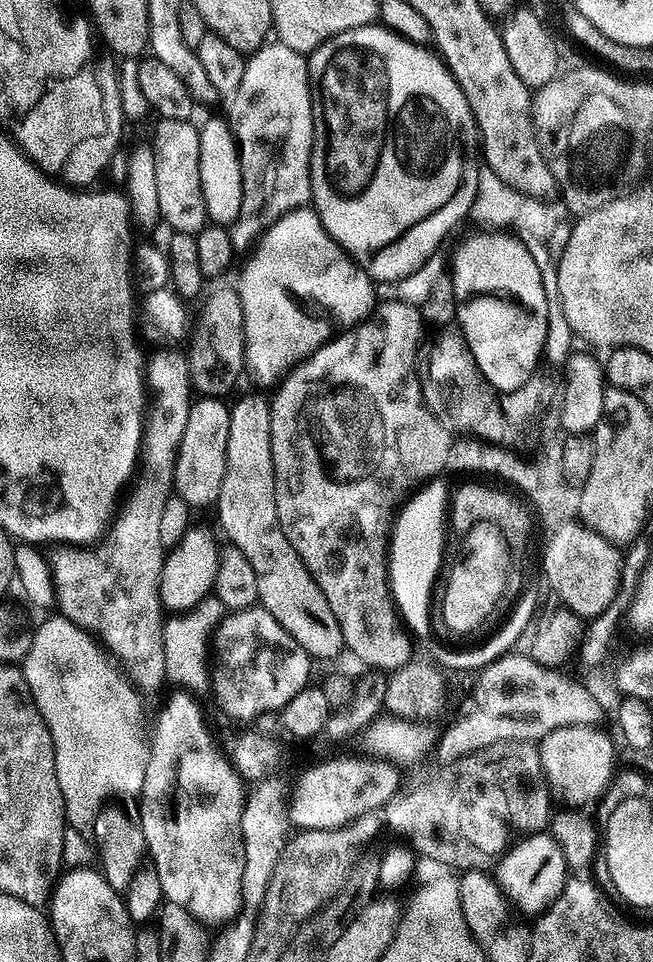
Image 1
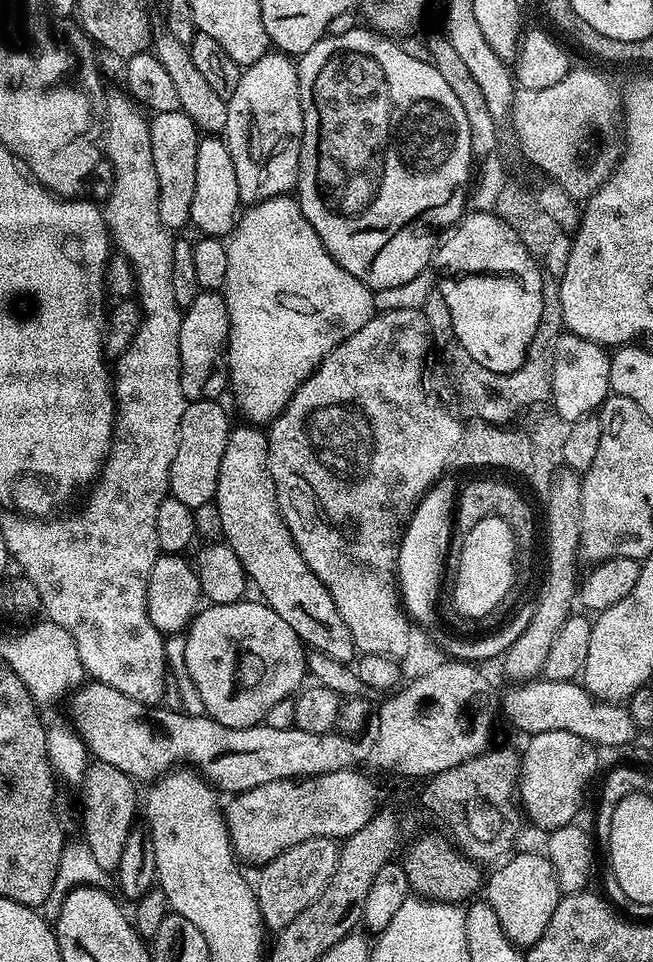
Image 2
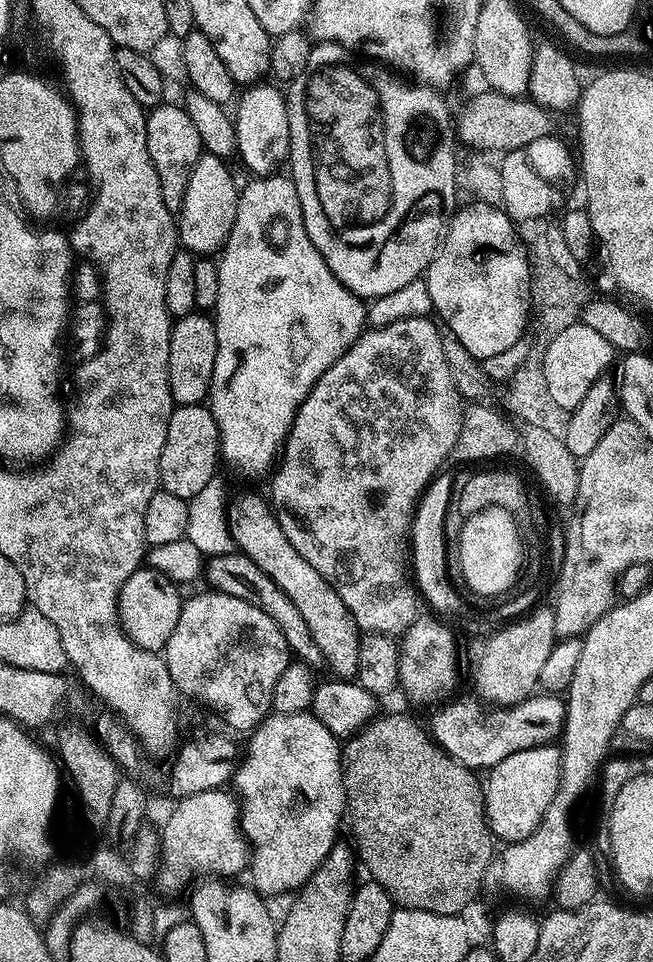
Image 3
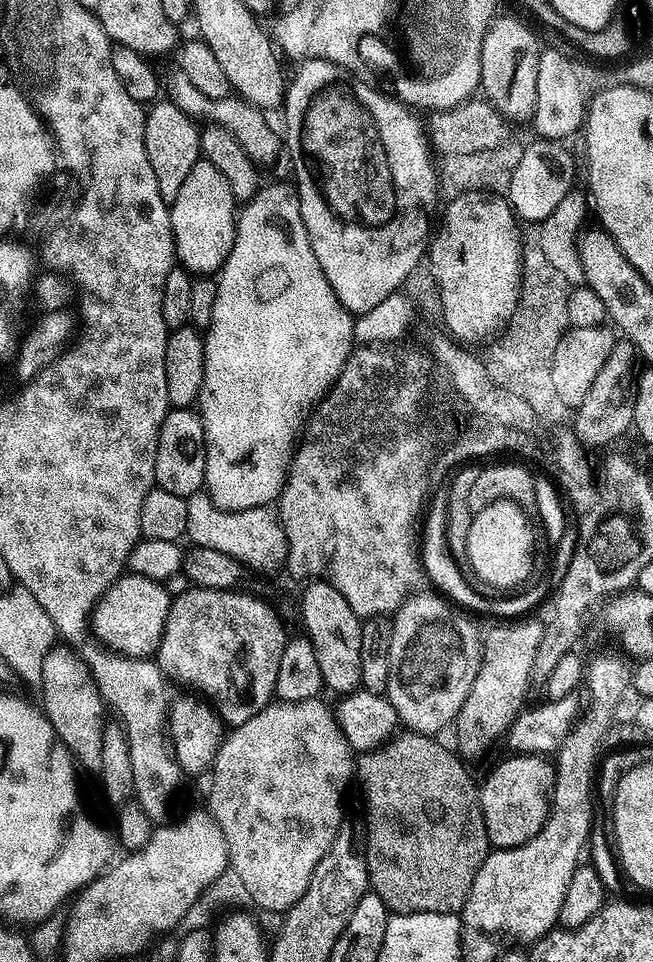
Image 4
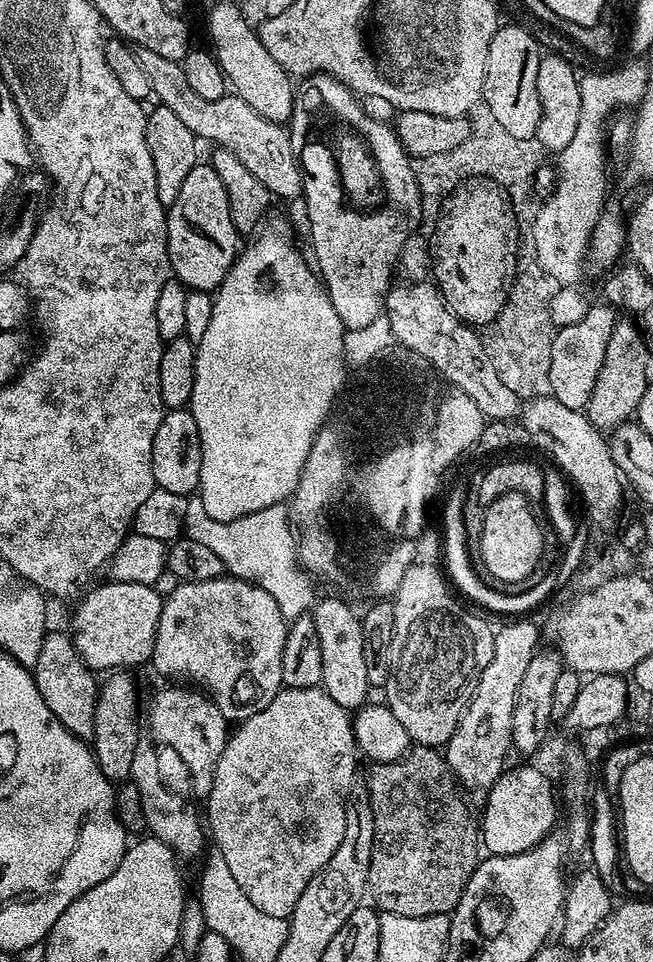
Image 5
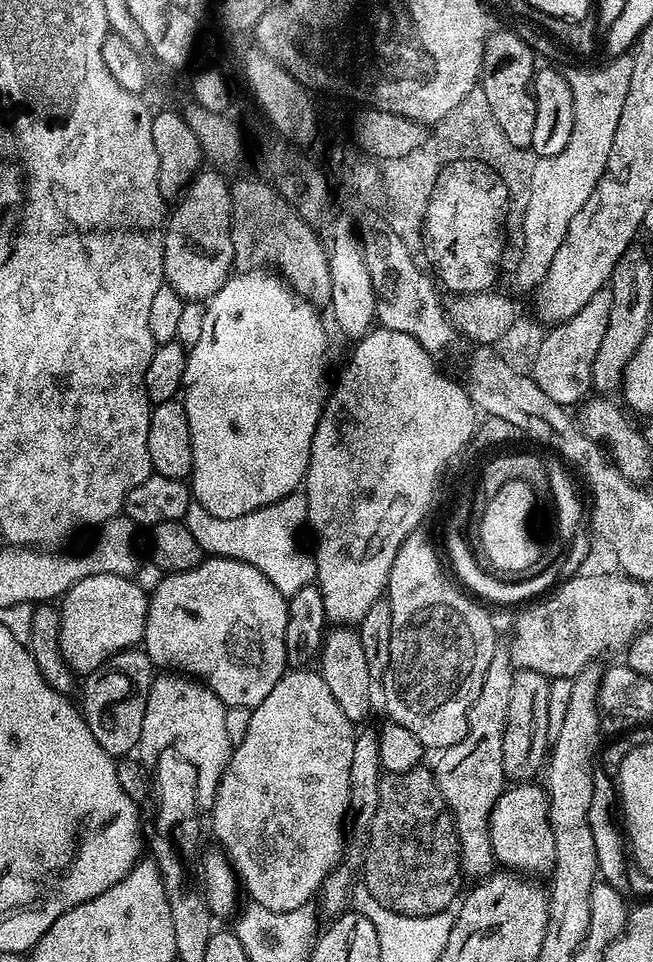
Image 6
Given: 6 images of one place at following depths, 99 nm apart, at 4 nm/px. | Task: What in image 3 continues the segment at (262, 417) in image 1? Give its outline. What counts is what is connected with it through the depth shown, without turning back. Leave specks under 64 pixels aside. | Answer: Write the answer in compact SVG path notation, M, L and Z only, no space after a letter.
M244 492L233 499L228 507L228 529L232 535L233 545L239 553L250 558L259 569L264 570L287 594L306 622L311 637L318 642L324 655L324 663L340 678L355 677L358 670L358 646L361 630L354 622L350 610L346 610L346 602L338 598L334 586L290 546L290 538L282 530L275 511L267 499L255 496L252 492Z

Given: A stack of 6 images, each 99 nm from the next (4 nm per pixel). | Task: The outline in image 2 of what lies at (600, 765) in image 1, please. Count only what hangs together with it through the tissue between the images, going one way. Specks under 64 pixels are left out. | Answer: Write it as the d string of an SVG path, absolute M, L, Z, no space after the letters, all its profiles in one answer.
M566 730L538 732L529 740L532 741L528 749L523 750L520 761L518 800L524 803L522 812L526 820L551 834L556 828L577 819L576 811L580 808L584 787L596 772L597 749L578 734L570 734Z

